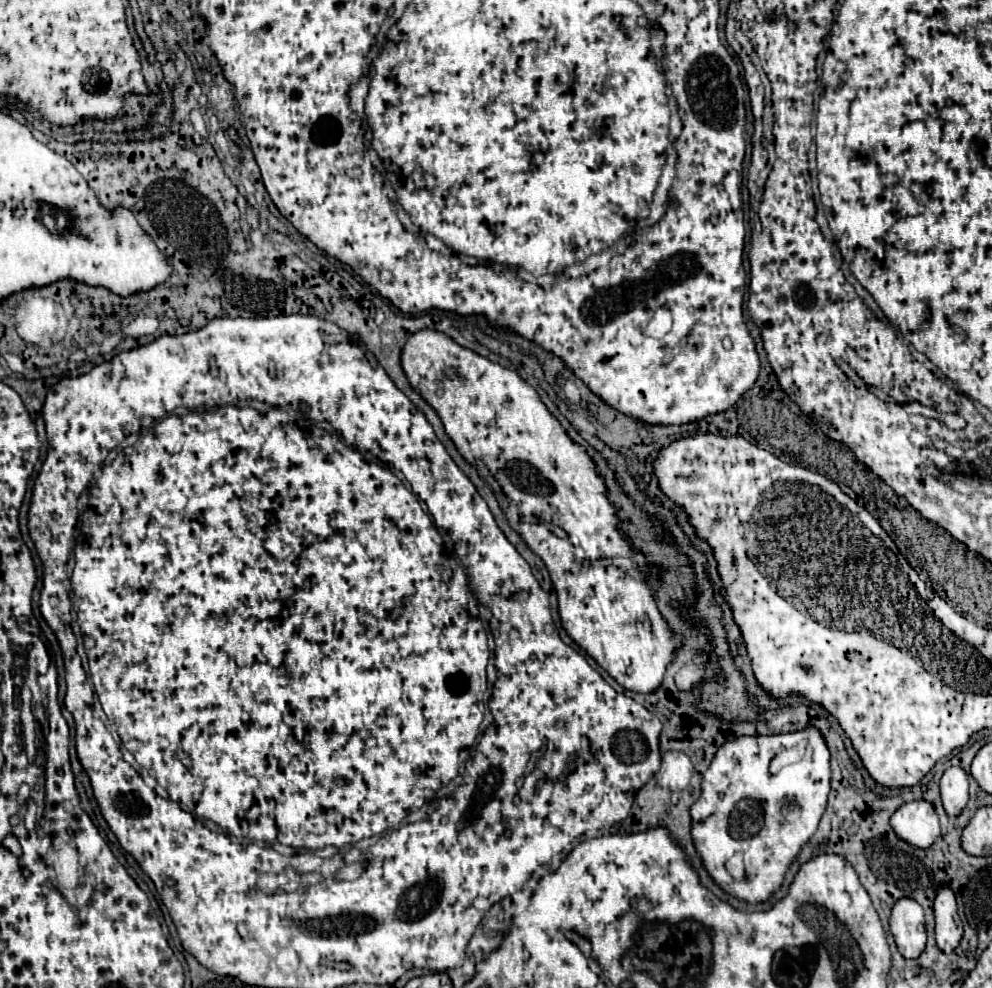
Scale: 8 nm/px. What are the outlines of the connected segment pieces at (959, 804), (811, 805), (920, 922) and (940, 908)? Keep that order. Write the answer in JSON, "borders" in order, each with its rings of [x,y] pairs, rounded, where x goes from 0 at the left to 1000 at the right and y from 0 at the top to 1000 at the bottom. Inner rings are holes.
{"borders":[[[[956,776],[948,790],[948,803],[952,819],[958,827],[964,827],[976,813],[976,784],[970,776]]],[[[813,736],[808,740],[798,740],[798,742],[786,742],[786,744],[762,744],[762,746],[744,746],[740,750],[732,750],[724,762],[720,764],[720,770],[716,772],[716,776],[712,778],[710,782],[710,788],[708,788],[708,805],[706,809],[698,815],[696,823],[698,823],[698,849],[700,849],[700,855],[702,855],[702,861],[704,865],[708,867],[708,873],[712,878],[712,882],[716,884],[716,888],[736,906],[748,910],[748,912],[754,912],[754,914],[764,914],[764,912],[770,912],[776,908],[776,904],[780,904],[786,896],[788,896],[788,890],[790,890],[790,884],[792,880],[796,878],[796,873],[800,871],[800,867],[804,865],[806,857],[821,845],[825,833],[827,833],[827,827],[829,823],[833,821],[833,807],[835,807],[835,801],[837,801],[837,760],[833,756],[833,750],[827,742],[827,738],[823,736]],[[741,866],[747,866],[749,874],[752,876],[752,892],[741,891],[735,882],[734,874],[741,868]]],[[[909,908],[901,914],[897,926],[897,942],[905,956],[905,963],[913,971],[923,971],[933,959],[931,920],[925,912]]],[[[948,896],[942,908],[942,928],[944,928],[944,954],[952,965],[964,961],[970,950],[970,932],[964,922],[962,902],[956,896]]]]}

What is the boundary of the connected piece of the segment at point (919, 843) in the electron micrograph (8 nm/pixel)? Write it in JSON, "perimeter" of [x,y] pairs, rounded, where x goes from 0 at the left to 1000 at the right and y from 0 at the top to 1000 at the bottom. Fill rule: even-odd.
{"perimeter":[[[931,809],[905,817],[897,827],[897,835],[907,849],[927,859],[938,857],[948,847],[948,831],[942,815]]]}

